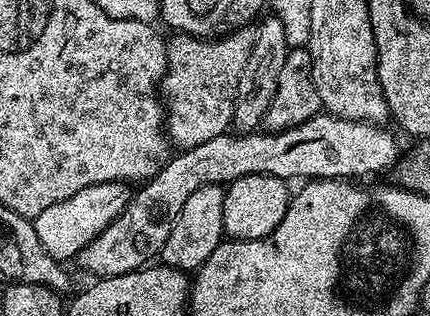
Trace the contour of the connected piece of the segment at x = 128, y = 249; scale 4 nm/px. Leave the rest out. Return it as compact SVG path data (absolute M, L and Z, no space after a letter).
M322 113L286 131L258 129L252 133L226 133L203 141L203 145L178 150L155 177L144 180L132 192L123 213L78 253L76 266L93 275L89 277L106 279L152 264L160 256L163 245L167 245L179 209L203 185L228 185L248 175L274 175L286 181L353 181L361 177L357 175L375 175L389 166L390 170L398 162L399 154L397 139L387 127Z

